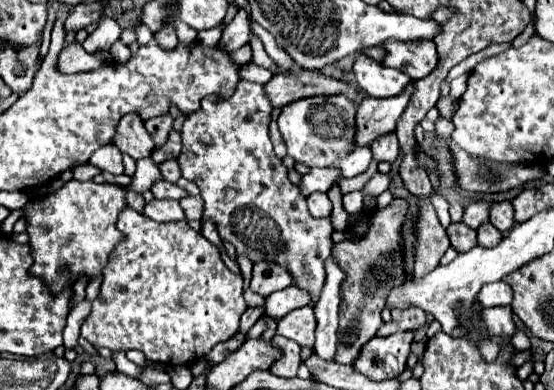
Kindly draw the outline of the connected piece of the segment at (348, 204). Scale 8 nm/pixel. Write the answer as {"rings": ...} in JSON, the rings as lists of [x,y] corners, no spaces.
{"rings":[[[353,191],[343,196],[342,202],[345,210],[350,214],[356,214],[363,210],[363,198],[362,191]]]}

